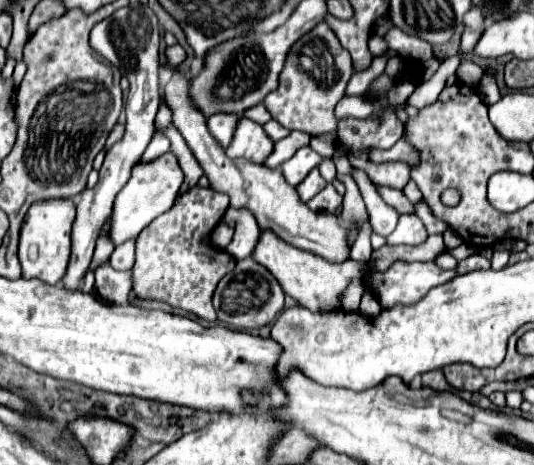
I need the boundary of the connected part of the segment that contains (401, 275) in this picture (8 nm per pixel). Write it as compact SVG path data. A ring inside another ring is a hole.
M396 261L392 263L384 273L380 271L370 271L364 279L364 285L370 287L374 293L376 293L376 299L382 307L392 307L396 303L404 303L404 305L410 305L410 303L416 303L418 299L422 299L432 287L436 285L442 285L442 283L448 283L450 279L456 277L456 271L444 271L440 269L436 263L420 263L420 261L414 261L414 263L406 263L406 261Z

